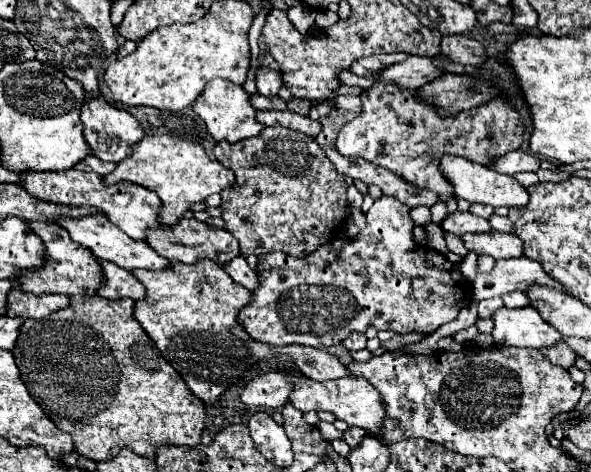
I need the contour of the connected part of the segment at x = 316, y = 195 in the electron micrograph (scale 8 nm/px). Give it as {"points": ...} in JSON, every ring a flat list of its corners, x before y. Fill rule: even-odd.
{"points":[[266,127,260,135,250,137,250,139,244,139,244,141,238,141,236,145,232,145,232,143,218,143,218,145,214,147,214,155,216,155,216,159,218,159,224,167,230,167,230,169,234,171,234,175,236,175,234,187,230,187,228,191,222,191,222,193,220,193,220,195,222,195,222,205,220,205,220,207,222,207,222,219,226,221,224,227,226,227,226,231,230,231,230,233,238,239,240,251,242,251,244,257,248,257,248,255,258,255,258,257,260,257,260,255,264,255,264,253,282,251,282,253,286,253,286,255,290,255,290,257,300,257,300,259,304,259,304,257,312,255,318,247,330,243,332,233,338,231,340,227,344,227,346,217,348,217,348,201,346,201,346,189,348,189,348,185,346,185,344,177,336,173,336,167,332,167,332,163,326,159,324,151,320,151,318,143,316,143,312,137,300,135,298,131,292,131,292,129,286,129,286,127]]}

